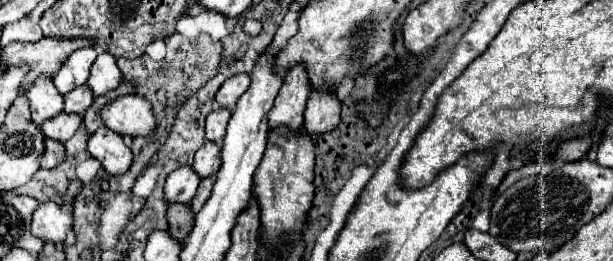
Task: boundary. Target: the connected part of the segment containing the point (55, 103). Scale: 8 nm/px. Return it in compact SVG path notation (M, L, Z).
M47 75L37 77L37 81L23 93L29 99L31 117L37 125L41 125L45 119L51 119L63 111L63 95L55 89L51 77Z

